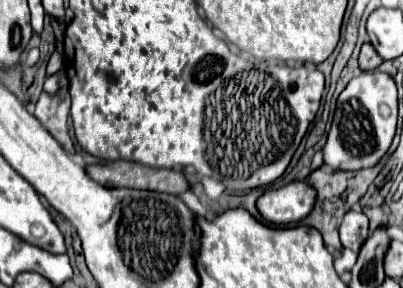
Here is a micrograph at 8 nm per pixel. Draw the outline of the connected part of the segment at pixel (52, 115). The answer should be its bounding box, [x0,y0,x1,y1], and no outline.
[34,88,74,154]

